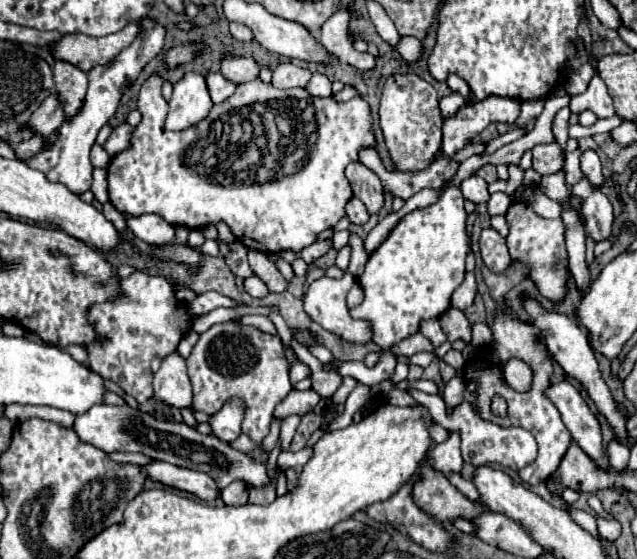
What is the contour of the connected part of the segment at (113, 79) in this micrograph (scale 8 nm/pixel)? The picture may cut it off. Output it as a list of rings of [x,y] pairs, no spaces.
[[[145,17],[143,19],[143,31],[131,43],[131,47],[121,51],[121,55],[115,61],[111,61],[109,65],[103,65],[103,67],[97,65],[87,73],[89,89],[87,89],[85,105],[69,123],[63,123],[59,127],[57,145],[25,159],[25,165],[45,173],[45,177],[53,183],[63,183],[75,195],[81,195],[81,193],[89,191],[91,181],[93,181],[93,165],[89,161],[89,149],[97,139],[99,129],[115,113],[115,109],[119,105],[119,99],[123,95],[121,91],[127,87],[127,81],[135,81],[137,75],[143,71],[143,67],[163,51],[163,39],[165,39],[165,29],[161,25],[157,25],[155,21],[151,21],[149,17]]]

